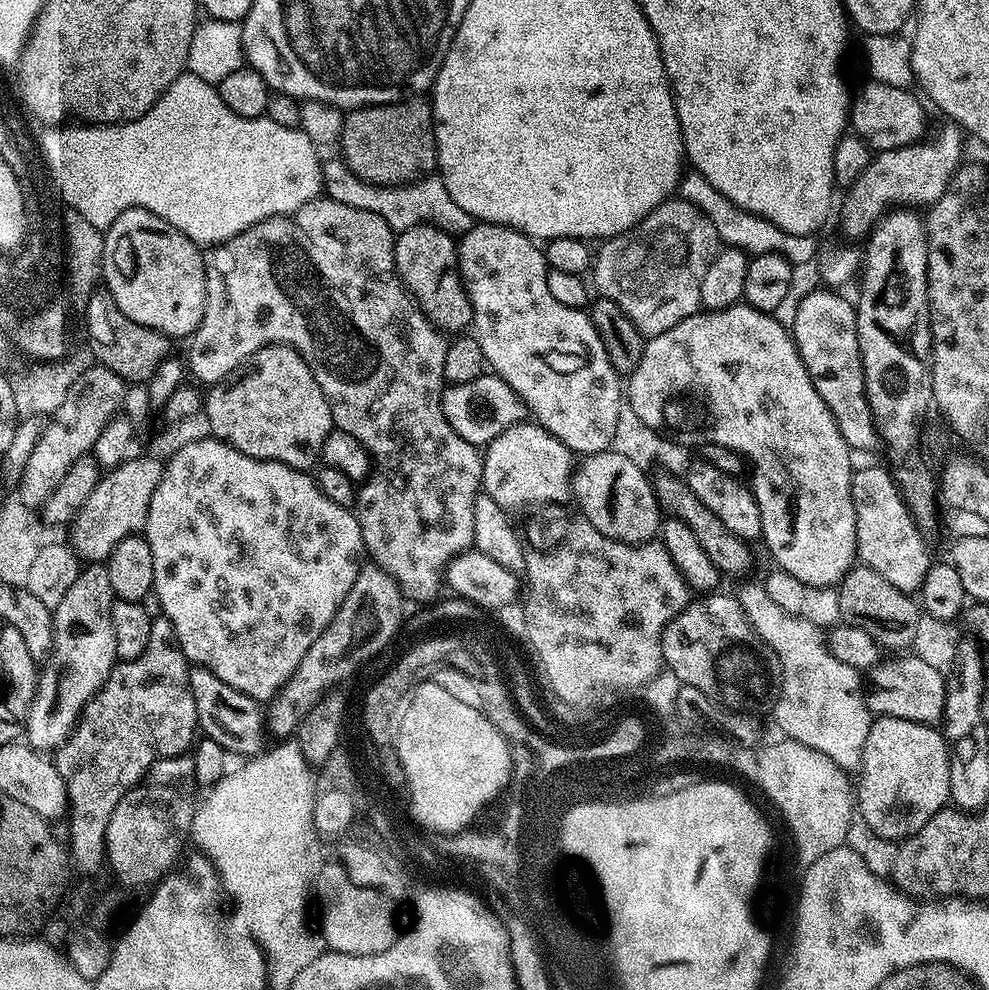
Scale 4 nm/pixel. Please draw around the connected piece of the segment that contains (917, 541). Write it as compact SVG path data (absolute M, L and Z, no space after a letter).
M887 467L860 468L852 474L852 501L856 515L856 555L863 567L874 570L909 594L919 593L924 576L934 563L928 544L920 533L921 525L913 520L900 496L893 473Z

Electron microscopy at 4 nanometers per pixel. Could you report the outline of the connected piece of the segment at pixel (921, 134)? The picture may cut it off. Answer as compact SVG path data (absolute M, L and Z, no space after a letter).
M875 82L855 93L850 104L850 128L859 136L869 149L876 152L889 152L895 148L904 148L925 139L924 108L920 105L921 97L907 88L895 88Z

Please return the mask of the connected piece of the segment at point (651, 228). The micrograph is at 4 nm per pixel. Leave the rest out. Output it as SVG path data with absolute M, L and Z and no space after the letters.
M669 198L650 213L649 216L617 236L610 236L599 245L590 269L590 280L601 297L610 302L618 302L622 306L622 314L634 322L640 335L651 338L670 330L678 322L690 318L701 311L700 287L702 278L706 278L706 270L710 270L710 262L714 262L716 253L721 247L718 230L690 202L679 198Z

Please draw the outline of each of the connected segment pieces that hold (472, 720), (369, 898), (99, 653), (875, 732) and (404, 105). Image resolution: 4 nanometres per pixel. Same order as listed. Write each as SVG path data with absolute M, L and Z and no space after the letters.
M427 682L407 693L398 719L394 724L394 747L410 782L412 805L416 808L418 822L432 824L433 830L462 830L473 827L484 811L485 801L500 784L508 781L508 755L504 752L504 739L498 729L482 712L450 697L442 687Z
M335 858L321 863L320 873L314 881L314 896L320 899L319 935L333 952L355 956L382 954L382 950L390 950L390 946L394 946L398 935L398 926L392 923L392 913L400 900L402 877L397 871L388 871L388 884L384 884L380 892L368 892L368 888L356 888L356 884L352 884L352 876L348 876L352 868L360 871L360 864L352 864L352 860L348 860L346 866Z
M92 562L81 567L73 585L52 614L52 651L36 678L36 693L24 723L23 735L38 752L51 753L68 739L84 706L108 681L116 665L114 622L110 622L112 587L107 567Z
M882 716L873 719L862 750L860 792L858 788L858 816L865 820L867 830L887 840L903 841L913 836L934 814L938 814L950 800L950 762L948 761L948 742L943 731L930 724L919 724L902 718Z
M405 98L394 104L369 104L367 108L351 109L344 117L338 141L339 155L348 169L367 184L395 186L415 182L437 171L436 126L432 123L432 106L424 98Z

